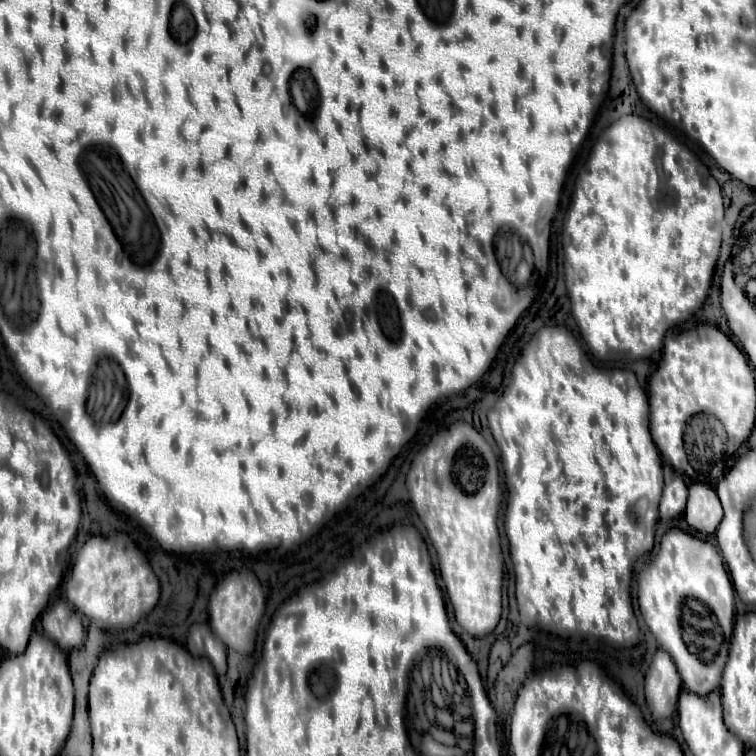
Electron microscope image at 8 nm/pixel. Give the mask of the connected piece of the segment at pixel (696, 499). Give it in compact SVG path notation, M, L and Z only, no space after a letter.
M693 481L689 485L689 501L685 509L685 519L695 531L703 535L715 533L717 525L723 519L723 505L719 501L717 491L711 485L699 483L699 481Z

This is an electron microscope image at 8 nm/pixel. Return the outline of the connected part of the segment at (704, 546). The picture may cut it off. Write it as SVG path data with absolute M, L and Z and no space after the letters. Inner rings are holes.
M673 527L661 537L659 553L641 569L637 577L637 585L639 585L641 615L649 631L657 639L659 647L663 651L669 651L669 655L673 655L683 687L697 695L707 695L715 691L721 683L721 671L727 663L729 639L733 631L733 607L735 607L733 603L735 589L725 571L723 557L719 555L719 551L711 543L701 541L699 537L679 527ZM683 603L689 605L687 613L701 615L701 619L707 617L707 621L711 621L713 629L709 637L715 645L713 645L713 659L709 663L691 655L681 639Z

